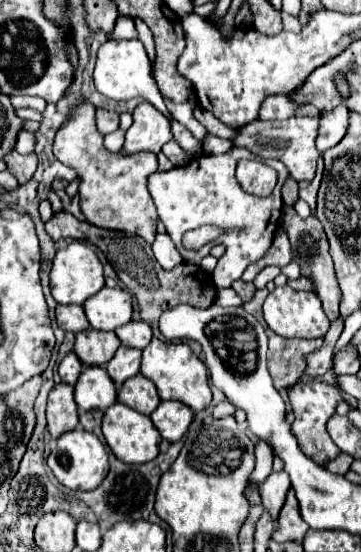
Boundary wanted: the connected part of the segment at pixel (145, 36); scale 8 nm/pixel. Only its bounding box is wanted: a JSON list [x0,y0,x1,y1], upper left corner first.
[133,19,155,61]

